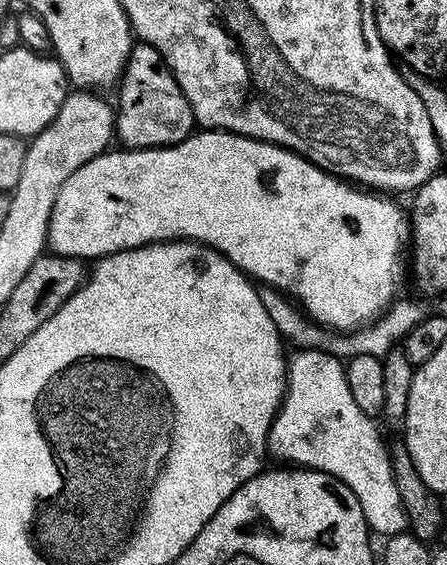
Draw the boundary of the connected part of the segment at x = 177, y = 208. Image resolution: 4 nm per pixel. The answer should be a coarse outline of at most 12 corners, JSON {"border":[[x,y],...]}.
{"border":[[257,137],[118,148],[48,248],[195,241],[327,330],[394,300],[406,210]]}

